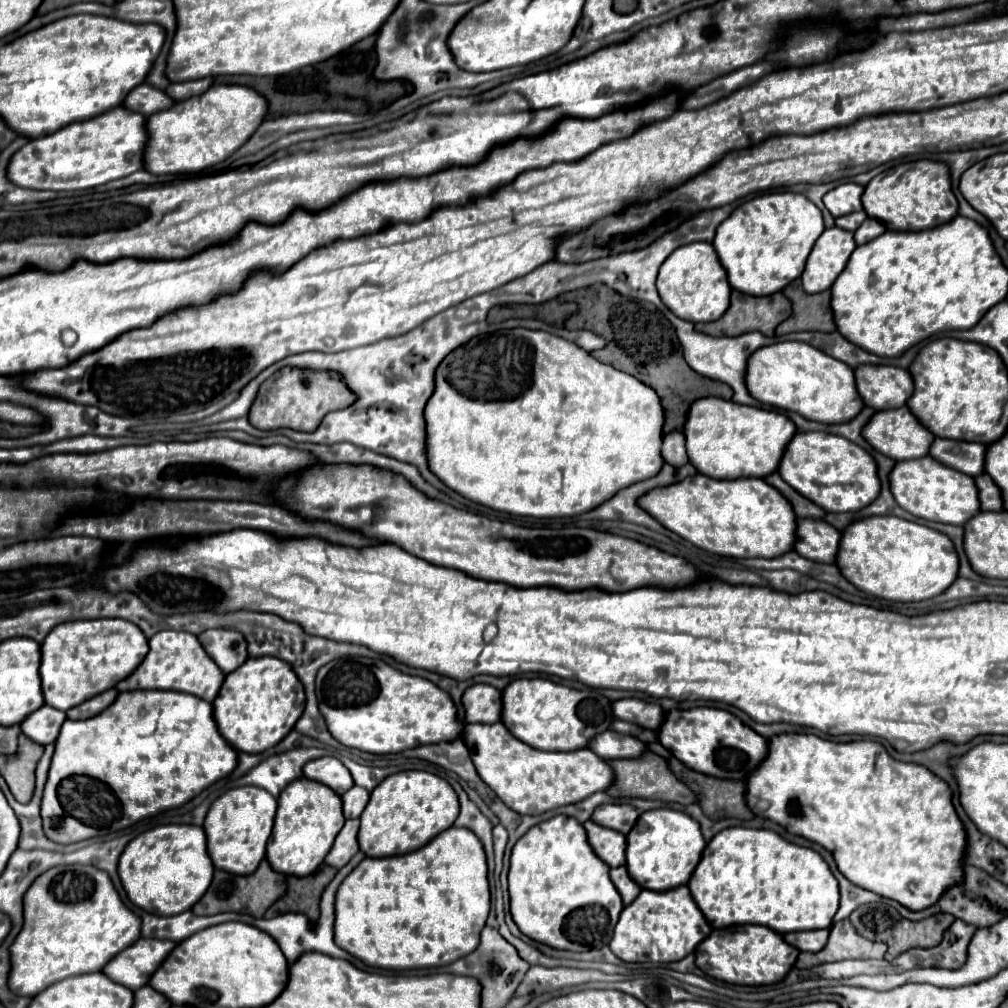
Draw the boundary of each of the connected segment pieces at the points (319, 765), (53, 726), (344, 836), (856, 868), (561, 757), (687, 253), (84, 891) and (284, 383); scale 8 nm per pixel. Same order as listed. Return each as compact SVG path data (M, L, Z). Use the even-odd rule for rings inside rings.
M332 756L310 760L304 766L304 776L310 780L316 780L320 784L326 784L336 794L344 794L348 788L354 786L354 780L352 780L348 768L338 758L332 758Z
M44 704L36 712L32 712L28 716L28 720L24 720L20 724L20 728L28 738L32 738L34 742L46 746L46 744L56 740L64 720L66 720L66 714L62 710L56 710L56 708Z
M346 820L344 828L340 830L340 834L334 840L332 850L326 856L326 864L334 866L334 868L342 868L348 864L348 860L358 852L358 842L356 842L356 834L358 834L358 820Z
M796 732L776 734L776 736L770 738L768 756L748 776L746 804L754 814L762 814L764 818L778 822L788 832L792 832L796 836L802 836L806 840L812 840L812 842L824 846L826 850L830 850L834 854L836 864L842 868L842 874L852 884L856 884L864 890L876 892L884 898L892 898L892 900L904 904L910 910L928 908L928 904L934 904L940 898L940 892L944 892L944 888L948 888L948 884L956 884L956 880L960 880L960 864L962 864L962 854L964 854L964 844L966 844L966 832L964 832L964 826L962 826L962 822L956 816L956 810L952 806L952 794L948 790L948 784L944 780L940 780L938 776L934 776L928 768L924 768L920 764L894 760L880 742L872 742L872 740L832 742L832 740L824 740L816 734L796 734Z
M502 722L466 724L462 742L470 750L470 758L478 776L508 808L516 810L518 814L544 814L552 808L580 802L594 792L602 792L612 782L612 770L608 768L608 762L598 758L592 750L536 750L514 738Z
M692 242L688 246L676 248L676 252L672 252L668 260L660 266L656 286L666 308L688 322L718 320L728 310L732 292L726 278L726 270L722 268L718 254L710 242Z
M56 866L38 876L24 894L24 928L12 944L12 972L8 986L18 996L36 996L62 978L102 972L102 968L122 950L132 946L140 938L142 920L124 906L112 880L106 872L92 866Z
M286 366L260 386L258 398L254 400L248 418L250 418L250 424L258 430L292 428L300 432L312 432L318 428L318 424L328 412L348 408L354 404L354 400L356 400L356 394L348 388L348 384L338 372L332 372L332 370L308 372L304 368Z

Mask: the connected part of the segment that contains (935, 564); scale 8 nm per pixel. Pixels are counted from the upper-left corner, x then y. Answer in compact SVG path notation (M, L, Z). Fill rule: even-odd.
M872 516L852 522L842 532L840 544L840 560L836 560L836 566L840 568L844 578L850 580L858 590L876 598L892 602L922 602L944 594L958 578L958 554L952 540L946 534L936 532L924 524L902 520L896 516Z

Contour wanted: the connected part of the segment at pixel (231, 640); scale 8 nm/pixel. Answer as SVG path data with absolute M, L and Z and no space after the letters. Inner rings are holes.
M206 630L198 636L198 640L208 656L212 656L212 660L216 660L220 670L226 674L234 672L236 668L240 668L240 664L248 660L246 640L236 630Z

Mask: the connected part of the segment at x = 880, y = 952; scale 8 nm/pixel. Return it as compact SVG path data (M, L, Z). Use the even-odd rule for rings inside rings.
M840 920L832 924L828 944L820 952L800 952L796 966L812 968L824 962L838 962L848 958L884 958L886 944L864 940L850 924L850 920Z

